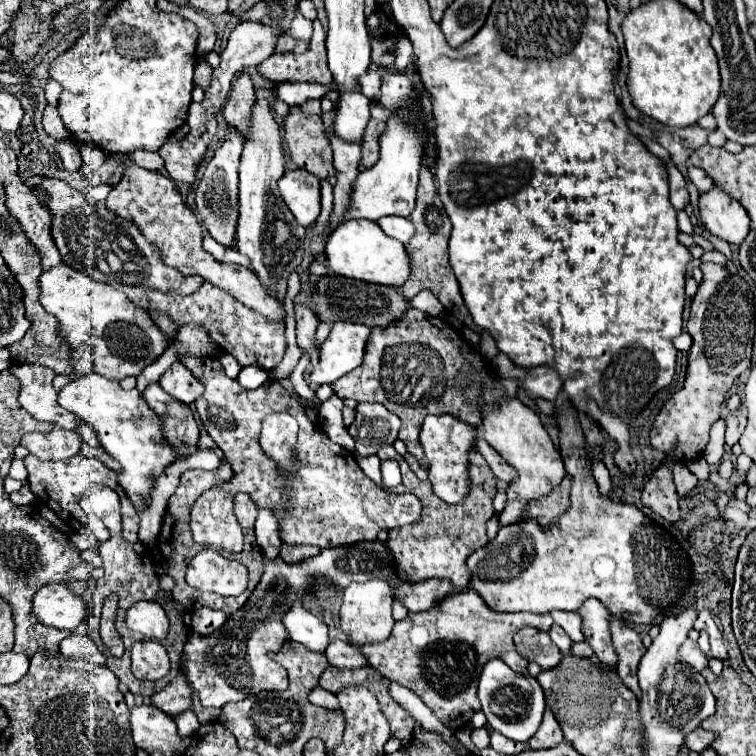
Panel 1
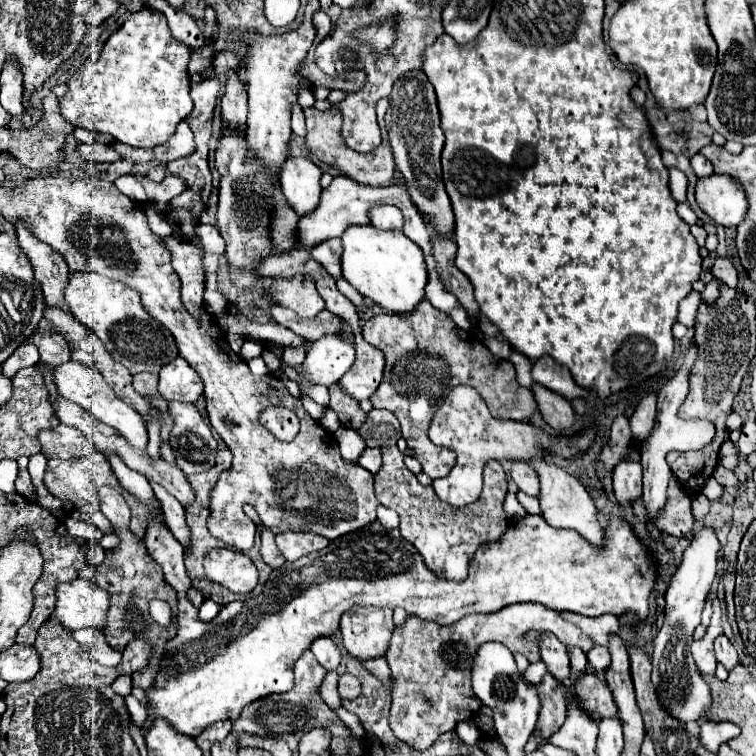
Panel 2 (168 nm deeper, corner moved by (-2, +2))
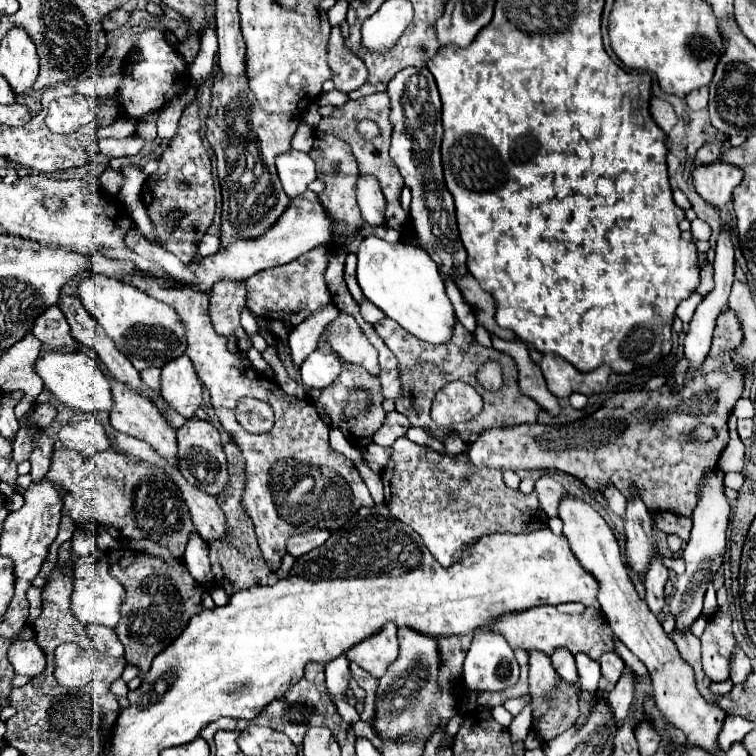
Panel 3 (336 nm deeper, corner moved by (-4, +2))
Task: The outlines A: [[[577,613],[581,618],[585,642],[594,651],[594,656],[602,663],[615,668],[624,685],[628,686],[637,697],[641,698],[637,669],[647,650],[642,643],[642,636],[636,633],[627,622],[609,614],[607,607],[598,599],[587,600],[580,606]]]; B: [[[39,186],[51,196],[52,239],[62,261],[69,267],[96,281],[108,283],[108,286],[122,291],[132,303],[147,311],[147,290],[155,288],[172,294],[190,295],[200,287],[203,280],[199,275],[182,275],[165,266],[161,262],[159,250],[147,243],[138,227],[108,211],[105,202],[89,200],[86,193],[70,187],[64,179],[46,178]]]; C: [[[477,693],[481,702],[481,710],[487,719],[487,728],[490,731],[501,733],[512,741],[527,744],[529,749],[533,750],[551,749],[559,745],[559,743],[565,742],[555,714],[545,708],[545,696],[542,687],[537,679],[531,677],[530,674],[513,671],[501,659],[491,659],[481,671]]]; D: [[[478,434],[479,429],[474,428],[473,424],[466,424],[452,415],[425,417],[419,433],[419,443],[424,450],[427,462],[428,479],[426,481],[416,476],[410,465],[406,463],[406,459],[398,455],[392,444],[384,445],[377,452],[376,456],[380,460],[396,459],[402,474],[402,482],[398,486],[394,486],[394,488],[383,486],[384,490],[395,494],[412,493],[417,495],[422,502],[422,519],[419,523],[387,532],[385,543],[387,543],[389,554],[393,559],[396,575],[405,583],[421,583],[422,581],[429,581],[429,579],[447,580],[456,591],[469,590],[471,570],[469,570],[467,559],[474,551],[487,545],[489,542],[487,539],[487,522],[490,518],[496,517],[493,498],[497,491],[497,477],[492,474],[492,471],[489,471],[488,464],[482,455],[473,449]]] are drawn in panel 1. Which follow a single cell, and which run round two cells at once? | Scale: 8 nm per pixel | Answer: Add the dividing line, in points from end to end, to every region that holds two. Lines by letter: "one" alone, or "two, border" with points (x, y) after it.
A: two, border (609, 614), (608, 629), (612, 650), (616, 656), (615, 667)
B: one
C: two, border (546, 709), (542, 714), (538, 729), (527, 743)
D: two, border (472, 447), (466, 454), (468, 490), (457, 502), (449, 503), (437, 496), (428, 479)

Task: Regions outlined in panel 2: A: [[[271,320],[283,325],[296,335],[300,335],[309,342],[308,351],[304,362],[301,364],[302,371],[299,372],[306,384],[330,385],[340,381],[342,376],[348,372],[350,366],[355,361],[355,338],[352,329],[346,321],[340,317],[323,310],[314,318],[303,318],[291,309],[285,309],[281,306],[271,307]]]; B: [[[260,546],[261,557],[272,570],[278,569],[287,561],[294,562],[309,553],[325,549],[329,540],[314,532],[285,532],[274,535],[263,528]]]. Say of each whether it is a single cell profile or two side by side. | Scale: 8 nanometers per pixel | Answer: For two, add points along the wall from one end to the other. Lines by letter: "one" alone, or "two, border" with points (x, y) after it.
A: two, border (309, 344), (324, 335), (343, 335), (354, 344)
B: two, border (275, 535), (275, 545), (287, 560)

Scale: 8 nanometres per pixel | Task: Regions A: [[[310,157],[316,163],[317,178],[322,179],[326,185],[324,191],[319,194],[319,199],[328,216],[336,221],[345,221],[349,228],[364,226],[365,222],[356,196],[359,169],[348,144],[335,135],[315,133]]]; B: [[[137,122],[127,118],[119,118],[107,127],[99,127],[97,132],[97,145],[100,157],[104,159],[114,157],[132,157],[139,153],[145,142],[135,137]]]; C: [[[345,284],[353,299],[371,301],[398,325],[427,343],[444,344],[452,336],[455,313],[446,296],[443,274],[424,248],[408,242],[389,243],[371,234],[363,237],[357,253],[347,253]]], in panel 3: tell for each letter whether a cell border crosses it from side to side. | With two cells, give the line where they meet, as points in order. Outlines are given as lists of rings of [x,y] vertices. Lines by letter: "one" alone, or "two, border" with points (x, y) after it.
A: one
B: two, border (133, 136), (130, 135), (123, 138), (102, 137), (97, 140)
C: two, border (355, 253), (355, 278), (365, 298)

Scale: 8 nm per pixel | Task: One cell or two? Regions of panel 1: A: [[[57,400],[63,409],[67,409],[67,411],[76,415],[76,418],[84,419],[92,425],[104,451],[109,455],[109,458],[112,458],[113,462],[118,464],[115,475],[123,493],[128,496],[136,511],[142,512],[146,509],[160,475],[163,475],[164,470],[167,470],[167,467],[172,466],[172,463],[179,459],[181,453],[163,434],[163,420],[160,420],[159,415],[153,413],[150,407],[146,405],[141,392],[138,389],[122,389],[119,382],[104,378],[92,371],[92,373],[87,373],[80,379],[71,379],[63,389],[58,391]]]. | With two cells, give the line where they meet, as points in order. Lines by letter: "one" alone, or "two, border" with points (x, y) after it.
A: one

